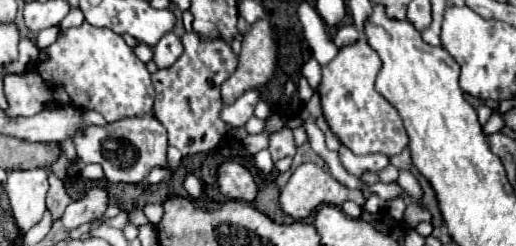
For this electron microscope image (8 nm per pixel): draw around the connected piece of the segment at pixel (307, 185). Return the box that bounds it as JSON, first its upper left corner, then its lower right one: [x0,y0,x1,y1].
[281,164,365,220]

